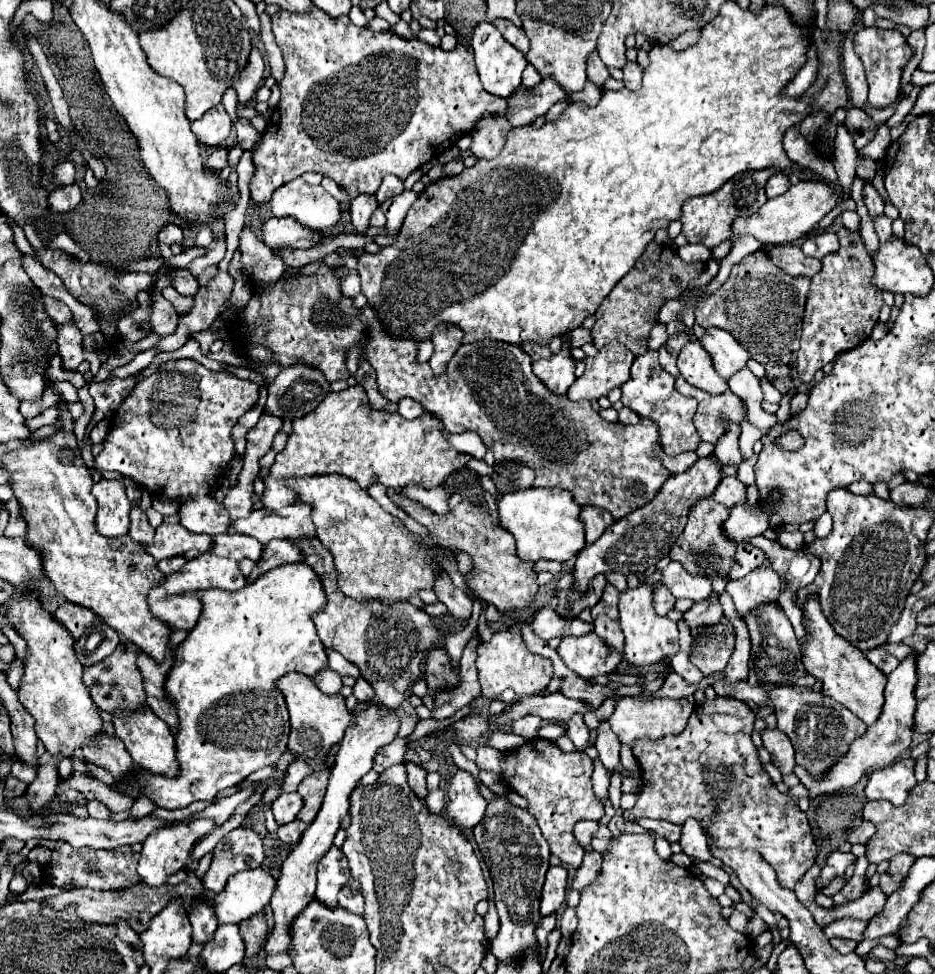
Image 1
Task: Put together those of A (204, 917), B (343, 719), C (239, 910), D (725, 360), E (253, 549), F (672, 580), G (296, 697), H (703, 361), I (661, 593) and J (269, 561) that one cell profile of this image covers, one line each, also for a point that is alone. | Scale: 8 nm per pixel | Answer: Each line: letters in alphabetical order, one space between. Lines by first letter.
A
B G
C
D
E
F
H
I
J

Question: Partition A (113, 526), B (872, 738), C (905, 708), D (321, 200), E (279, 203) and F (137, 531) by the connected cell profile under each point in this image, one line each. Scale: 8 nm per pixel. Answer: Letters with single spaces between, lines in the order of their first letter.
A
B C
D E
F

